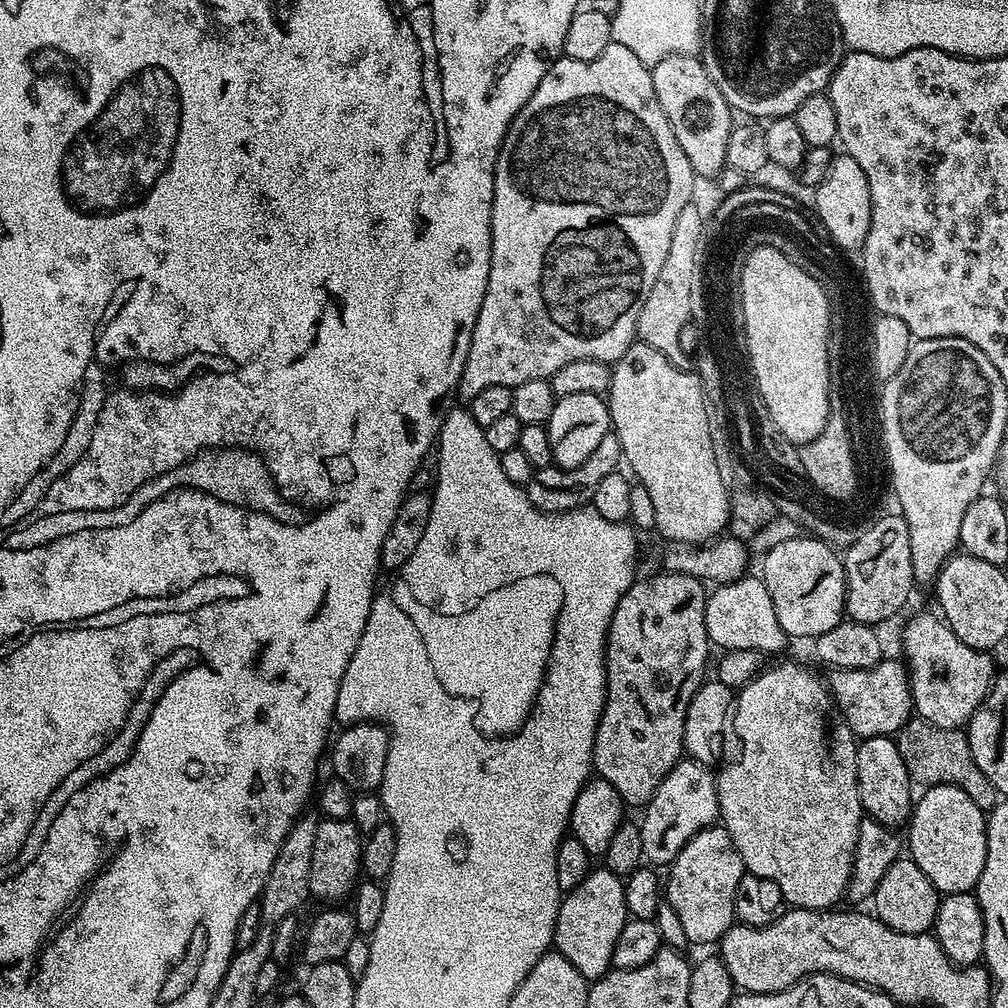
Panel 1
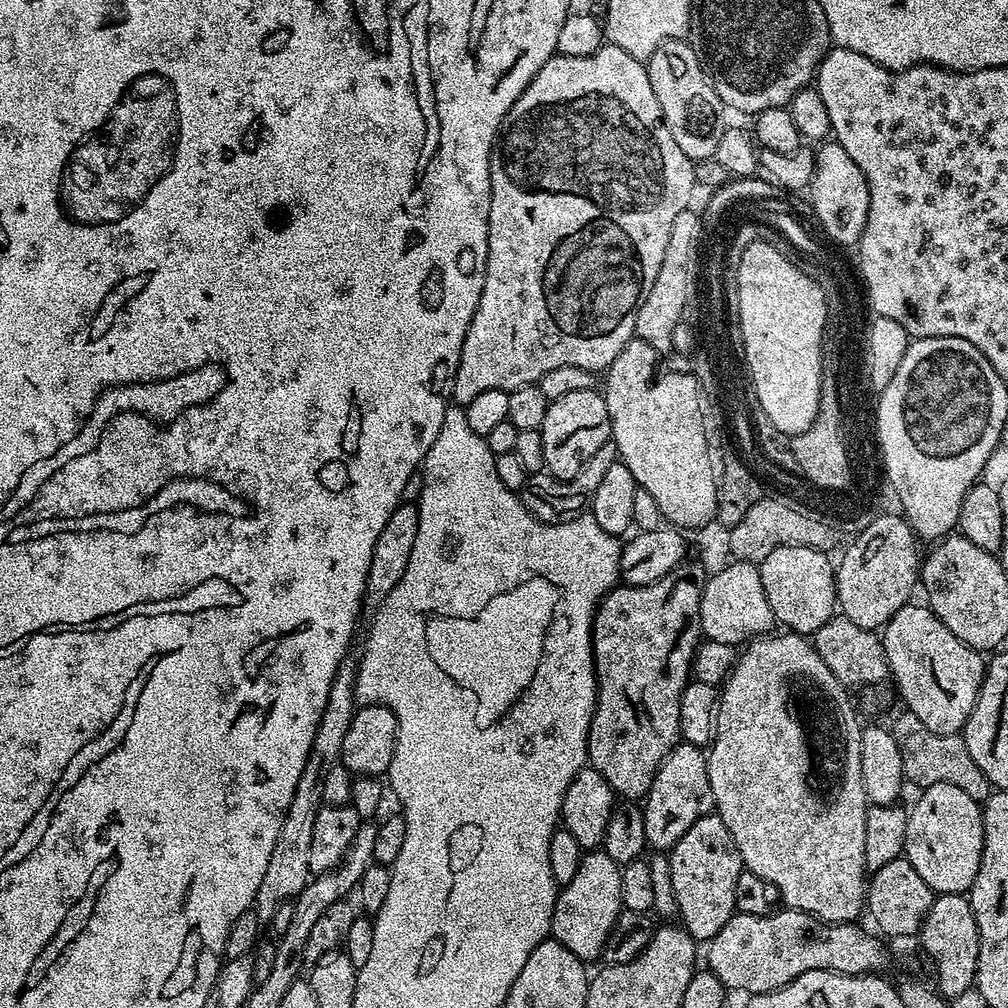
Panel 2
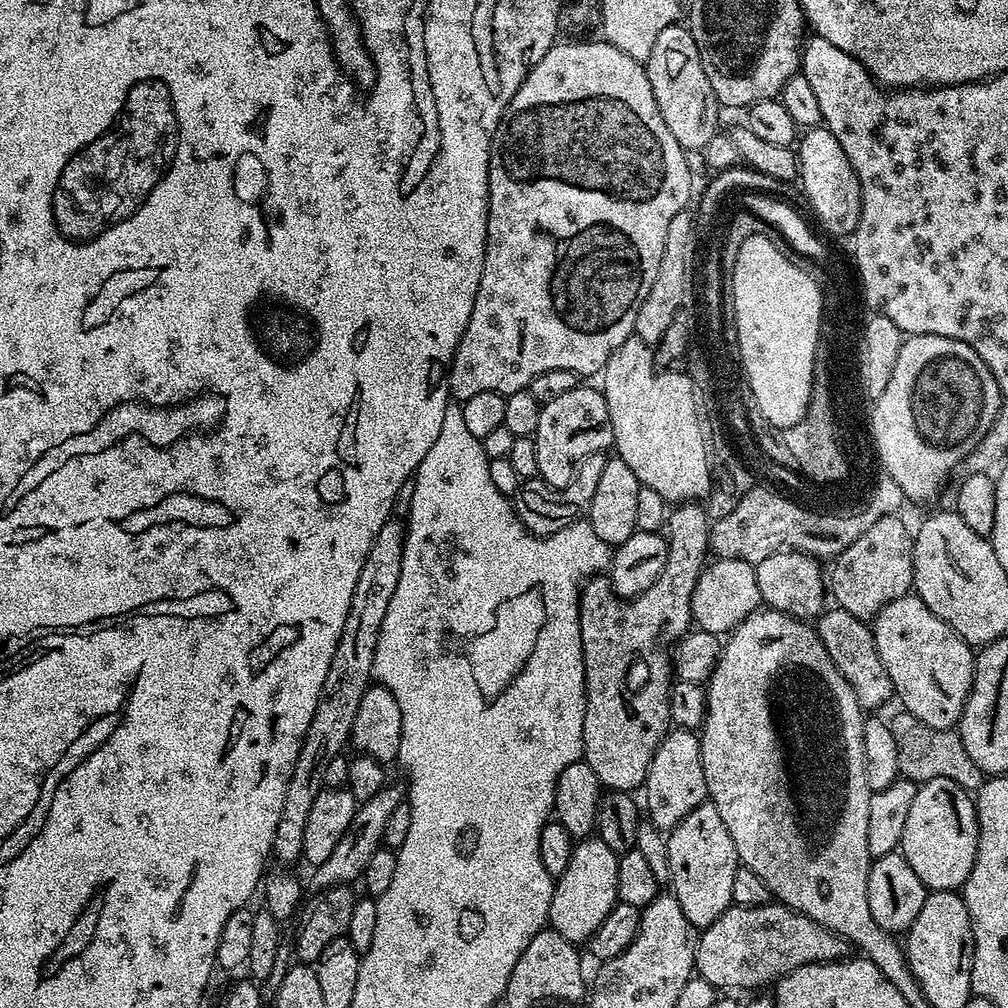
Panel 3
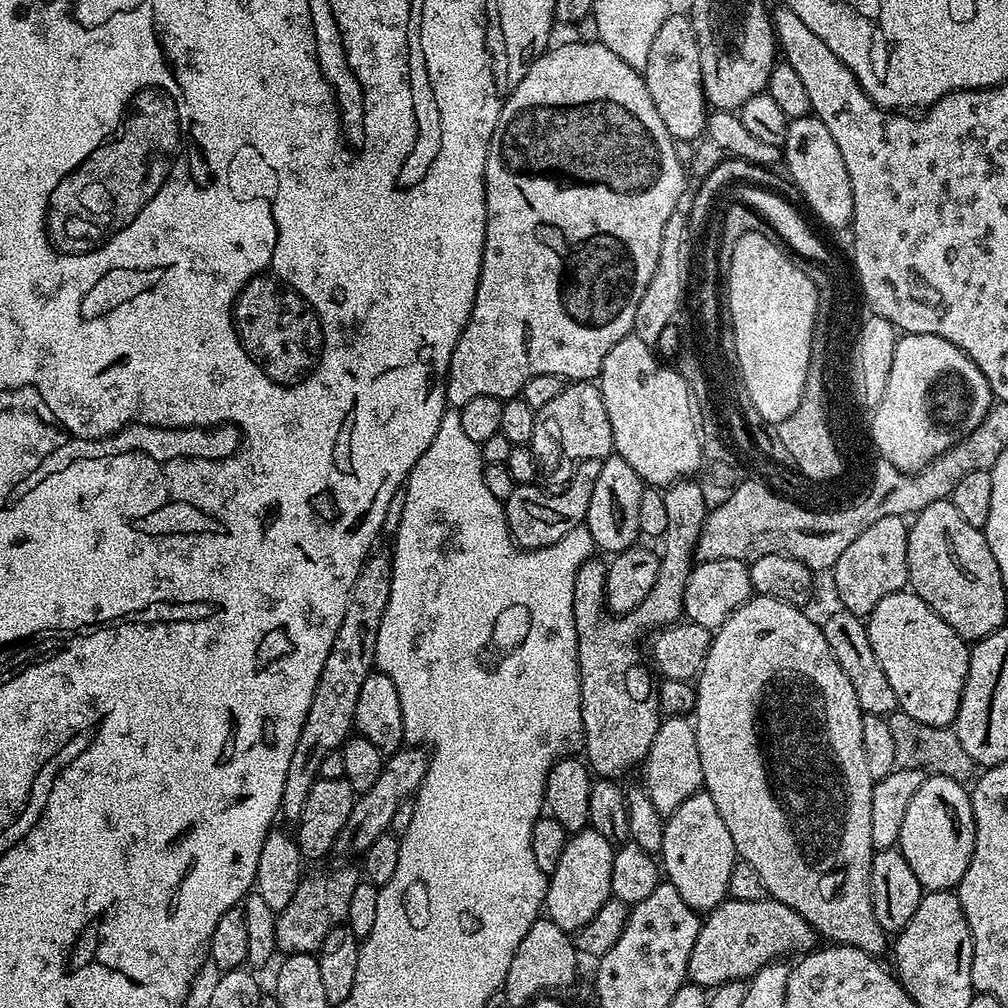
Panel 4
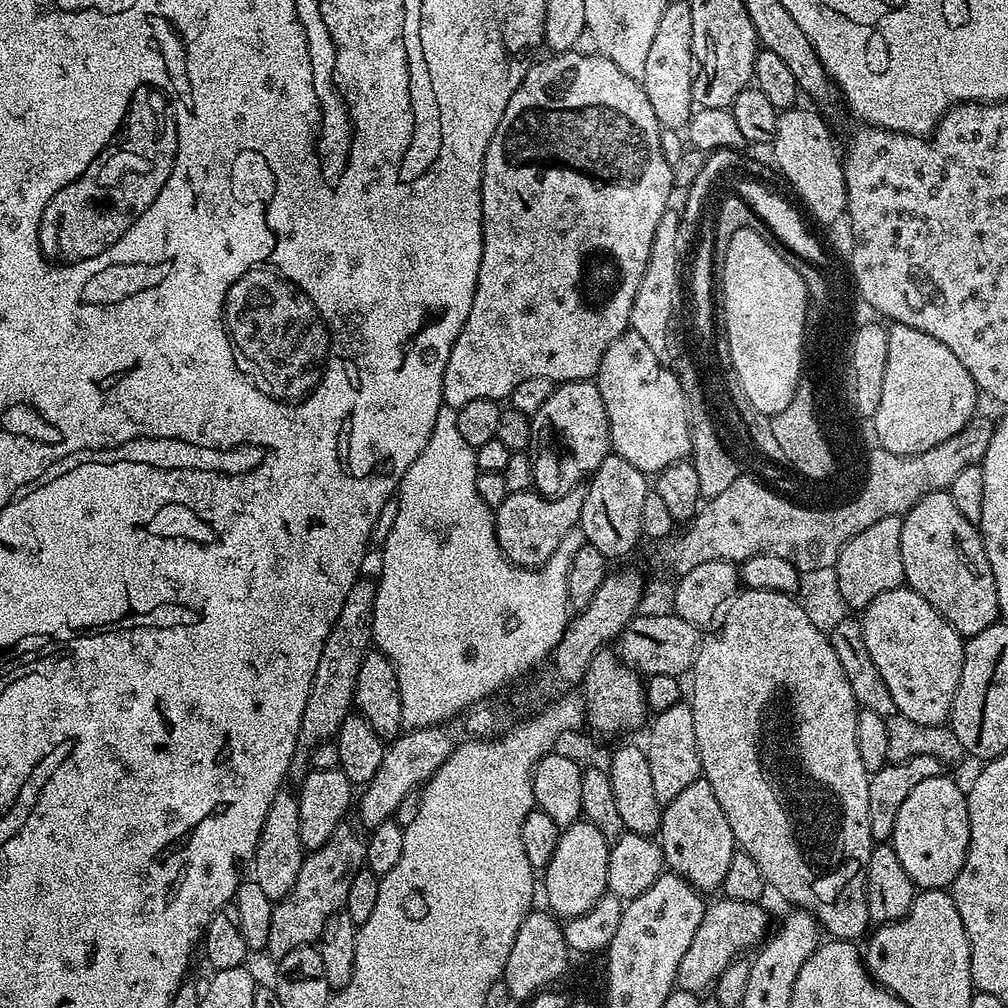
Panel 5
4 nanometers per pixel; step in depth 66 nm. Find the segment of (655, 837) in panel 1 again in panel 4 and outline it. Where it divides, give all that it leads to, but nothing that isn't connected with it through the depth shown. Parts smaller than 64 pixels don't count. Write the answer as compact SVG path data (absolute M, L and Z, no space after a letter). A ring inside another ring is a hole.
M670 716L661 719L658 734L654 734L654 742L650 746L643 761L644 784L650 802L654 802L654 810L667 818L671 812L678 810L686 798L690 798L704 786L702 778L702 762L698 758L698 742L696 741L696 725L688 716Z

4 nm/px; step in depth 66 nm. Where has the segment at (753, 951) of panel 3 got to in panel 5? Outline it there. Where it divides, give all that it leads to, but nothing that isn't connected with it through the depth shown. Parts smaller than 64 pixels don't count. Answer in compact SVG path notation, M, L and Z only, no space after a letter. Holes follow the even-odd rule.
M719 898L707 905L704 917L698 925L694 939L682 962L678 962L676 988L687 992L703 993L703 988L711 985L730 966L730 962L741 959L745 954L764 943L769 935L768 916L764 913L764 904L760 902L734 902L727 898ZM753 947L753 948L752 948ZM752 948L752 949L751 949ZM749 951L749 952L748 952ZM748 952L748 953L744 953Z

